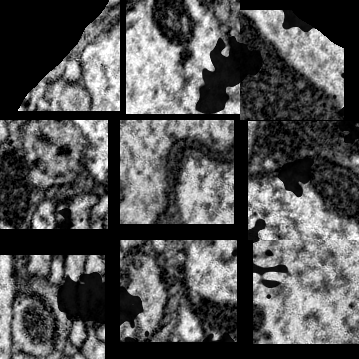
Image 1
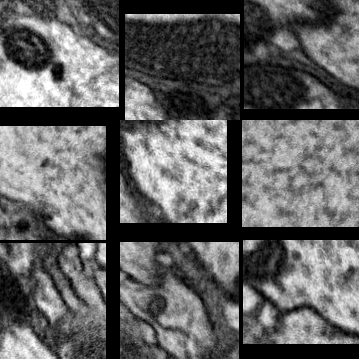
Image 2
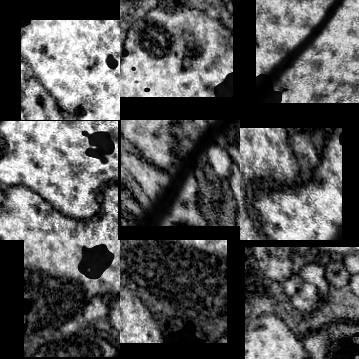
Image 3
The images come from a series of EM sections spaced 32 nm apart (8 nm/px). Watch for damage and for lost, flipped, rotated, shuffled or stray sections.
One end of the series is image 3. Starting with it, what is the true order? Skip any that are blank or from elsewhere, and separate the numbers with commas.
3, 2, 1

